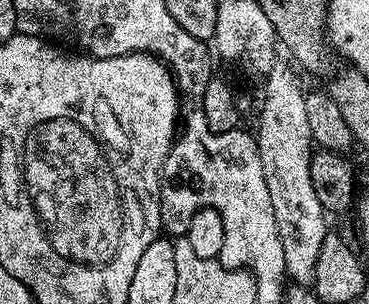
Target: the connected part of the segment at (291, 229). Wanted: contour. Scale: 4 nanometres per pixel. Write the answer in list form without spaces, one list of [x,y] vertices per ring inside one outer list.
[[[282,61],[275,62],[273,69],[264,76],[266,100],[258,115],[258,152],[260,165],[264,165],[264,182],[268,185],[268,197],[272,197],[272,213],[276,213],[276,229],[280,245],[284,245],[284,265],[287,276],[295,284],[313,284],[316,273],[316,257],[320,257],[320,245],[328,233],[328,212],[320,205],[316,189],[312,189],[310,157],[312,140],[308,129],[308,112],[304,109],[306,91],[293,71]]]

